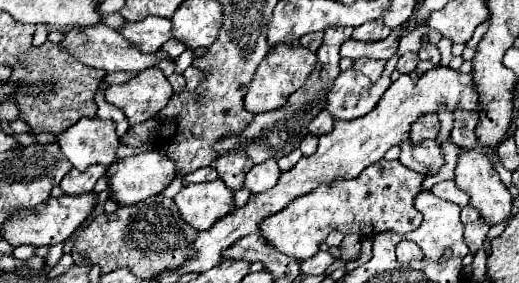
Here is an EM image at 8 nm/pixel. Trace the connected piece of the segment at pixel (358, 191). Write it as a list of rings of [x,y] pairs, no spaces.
[[[399,160],[375,162],[375,166],[369,166],[357,178],[335,178],[331,186],[317,186],[307,196],[295,198],[291,206],[261,222],[261,234],[279,252],[293,256],[299,262],[311,258],[333,230],[365,238],[385,230],[407,234],[423,222],[413,200],[421,192],[421,182],[425,178],[427,174],[405,168]]]

